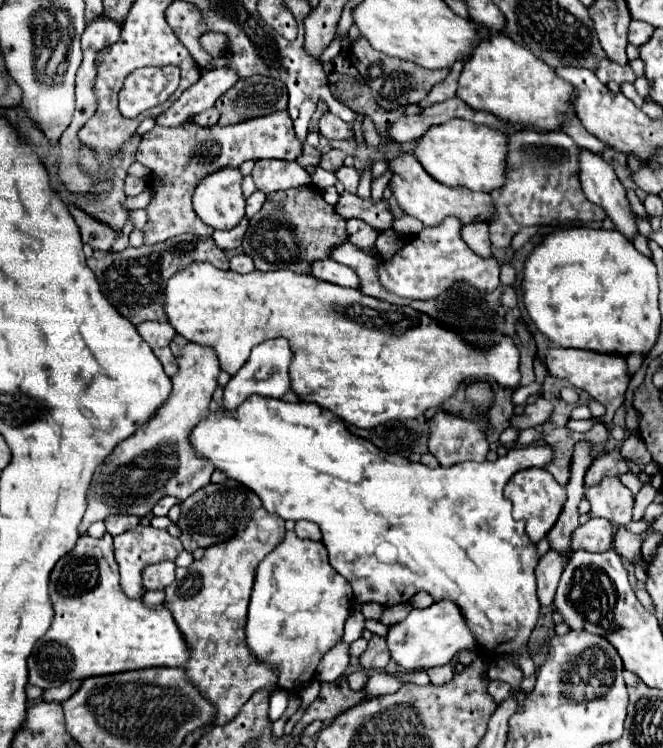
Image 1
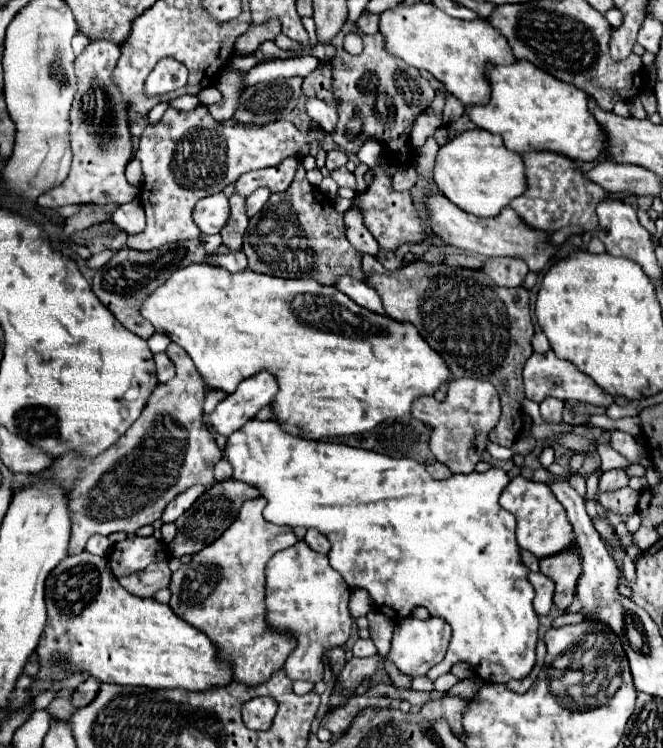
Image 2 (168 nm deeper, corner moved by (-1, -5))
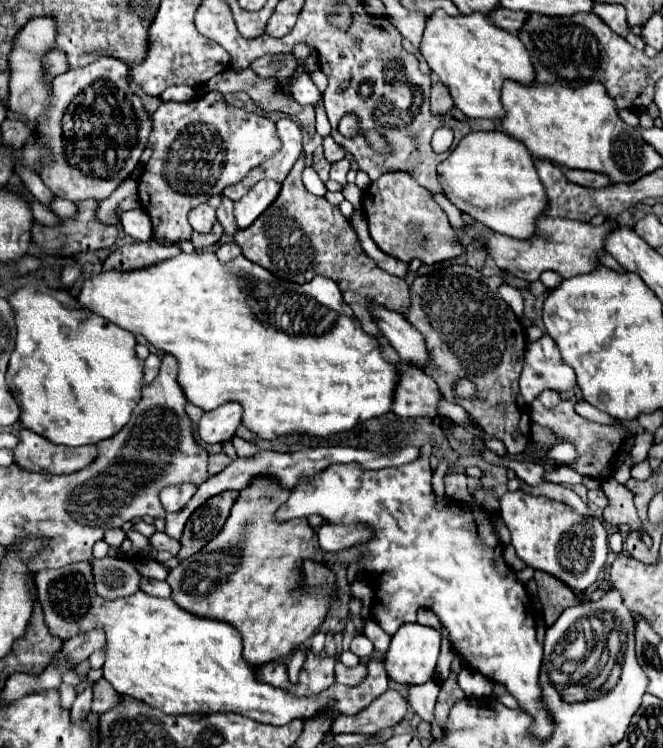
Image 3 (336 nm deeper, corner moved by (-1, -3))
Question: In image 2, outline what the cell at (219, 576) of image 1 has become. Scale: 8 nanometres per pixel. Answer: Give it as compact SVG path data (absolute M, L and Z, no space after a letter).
M264 497L244 501L234 525L218 541L194 555L190 563L172 573L170 581L172 599L168 605L172 611L220 645L220 653L232 663L234 681L244 685L264 683L272 671L282 669L286 657L294 651L294 641L286 633L266 625L264 569L274 553L296 545L298 537L290 527L268 523L262 517L264 507Z

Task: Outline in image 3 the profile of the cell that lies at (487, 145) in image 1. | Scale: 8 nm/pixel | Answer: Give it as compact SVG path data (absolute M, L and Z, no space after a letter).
M502 131L466 135L446 161L438 165L438 181L446 197L466 215L502 235L522 239L534 233L534 221L548 199L526 147Z

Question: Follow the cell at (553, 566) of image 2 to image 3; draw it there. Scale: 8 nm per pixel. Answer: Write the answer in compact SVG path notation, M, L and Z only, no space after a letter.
M536 571L534 579L538 581L538 593L540 593L540 601L544 605L544 617L546 617L548 625L552 625L564 609L580 603L580 599L574 595L574 591L560 579L556 579L554 575L550 575L546 571Z

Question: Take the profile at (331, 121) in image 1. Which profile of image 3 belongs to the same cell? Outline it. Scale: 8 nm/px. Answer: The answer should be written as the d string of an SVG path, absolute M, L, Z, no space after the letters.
M300 75L300 77L294 81L292 97L294 97L296 101L300 101L302 107L306 107L306 105L318 107L318 105L322 103L322 93L316 89L316 85L310 81L308 75Z

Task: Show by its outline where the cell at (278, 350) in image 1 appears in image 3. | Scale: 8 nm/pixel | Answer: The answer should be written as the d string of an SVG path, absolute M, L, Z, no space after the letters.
M224 403L212 411L206 411L198 423L198 433L204 443L222 443L234 437L236 427L242 423L242 405Z

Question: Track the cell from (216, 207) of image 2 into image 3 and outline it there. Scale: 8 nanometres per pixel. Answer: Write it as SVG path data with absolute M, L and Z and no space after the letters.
M202 203L198 207L194 207L188 215L188 221L192 225L194 231L198 233L210 233L214 223L216 223L216 209L208 203Z

